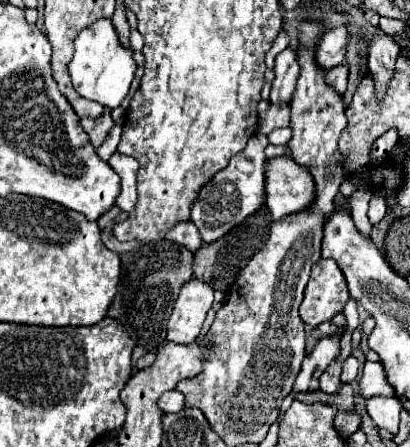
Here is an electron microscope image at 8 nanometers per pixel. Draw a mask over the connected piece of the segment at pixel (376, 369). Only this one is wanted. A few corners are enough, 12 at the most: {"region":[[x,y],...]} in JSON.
{"region":[[382,361],[364,365],[364,397],[394,397]]}

